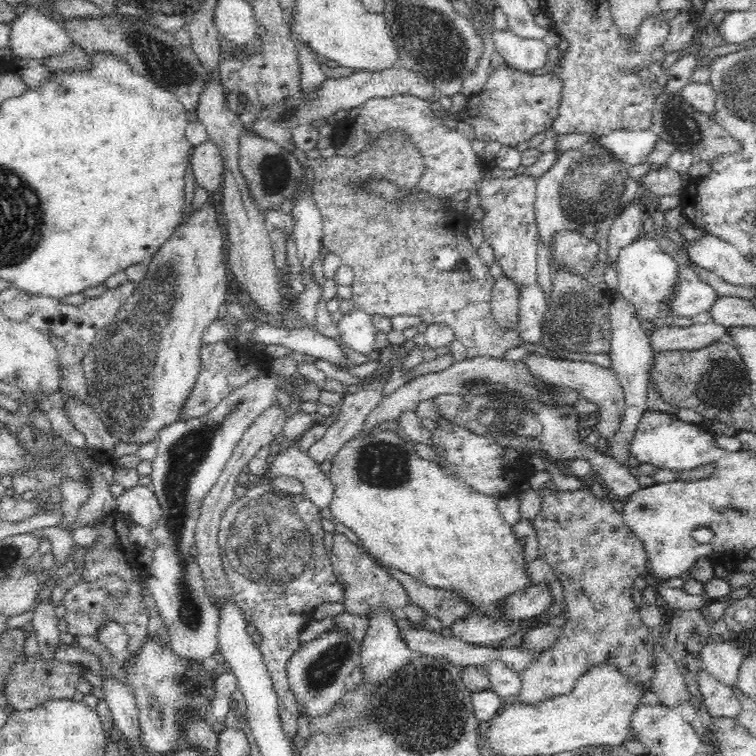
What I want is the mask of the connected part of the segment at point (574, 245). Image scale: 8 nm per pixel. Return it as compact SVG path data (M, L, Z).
M573 230L553 234L550 243L551 273L566 272L576 276L590 272L597 260L598 243Z

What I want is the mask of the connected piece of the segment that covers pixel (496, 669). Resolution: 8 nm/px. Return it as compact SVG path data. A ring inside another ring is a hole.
M492 660L484 670L491 681L492 691L505 703L517 699L522 689L522 680L517 672L497 660Z

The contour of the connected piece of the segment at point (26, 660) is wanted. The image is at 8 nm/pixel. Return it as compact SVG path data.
M39 651L32 657L22 654L12 666L11 676L3 692L9 706L20 711L36 708L47 701L72 699L79 685L79 679L81 677L86 679L85 670L86 667L80 663L61 662L55 658L46 664L39 656Z

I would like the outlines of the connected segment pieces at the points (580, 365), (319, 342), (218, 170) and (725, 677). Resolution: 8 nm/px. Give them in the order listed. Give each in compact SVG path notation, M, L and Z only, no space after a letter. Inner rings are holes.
M532 354L523 361L530 367L530 373L534 377L540 377L544 383L552 386L572 388L588 401L597 404L601 418L594 422L592 429L598 432L602 441L610 439L618 430L627 404L625 403L625 388L621 385L617 374L612 368L602 367L592 362L574 362L536 354Z
M260 322L250 334L248 342L282 345L294 353L304 355L308 360L321 359L341 368L354 368L352 362L344 354L344 350L340 348L340 344L322 335L316 328L274 328L268 323Z
M206 141L194 149L189 160L197 184L212 194L215 190L222 191L224 182L224 162L220 148L214 142Z
M713 633L706 645L702 647L702 669L709 672L722 684L728 687L736 687L738 683L738 670L745 655L737 644L722 639Z

